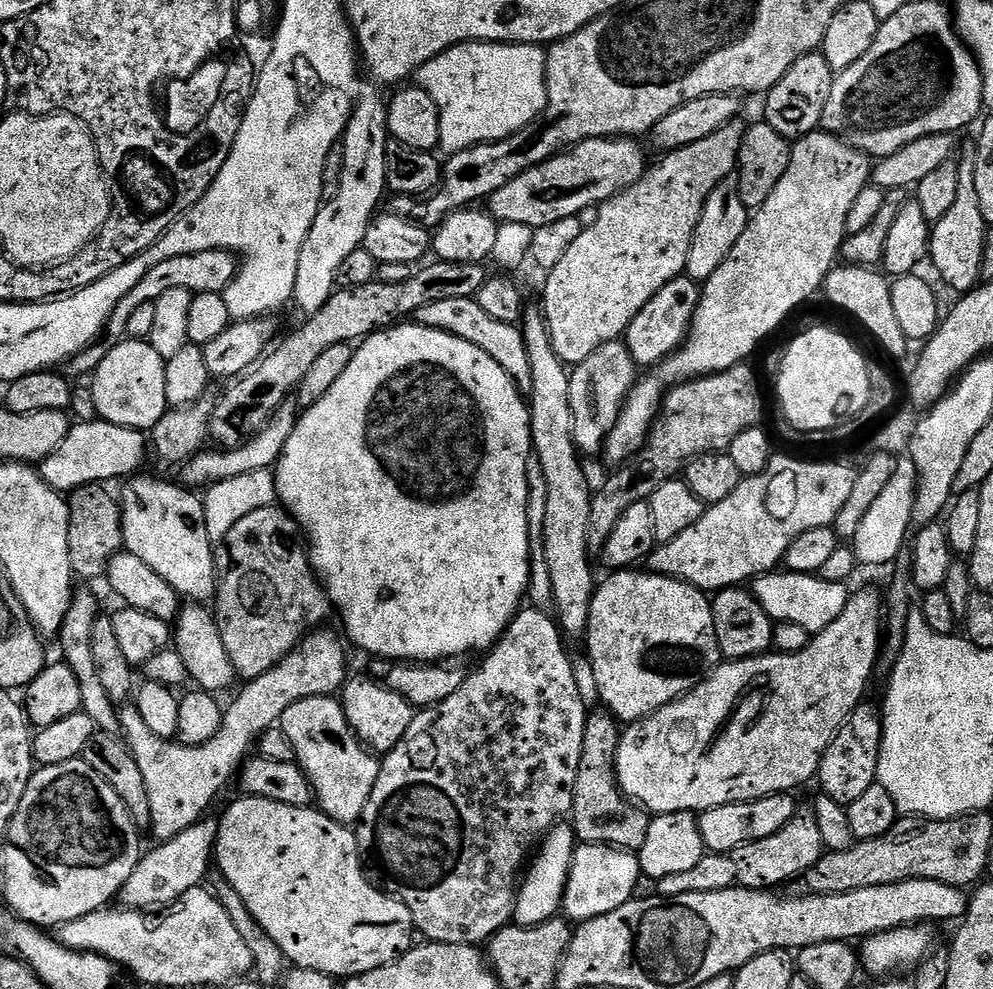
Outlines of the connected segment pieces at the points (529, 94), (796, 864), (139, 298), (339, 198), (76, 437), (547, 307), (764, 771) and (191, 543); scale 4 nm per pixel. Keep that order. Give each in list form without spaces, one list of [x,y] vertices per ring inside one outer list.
[[[465,42],[447,48],[442,54],[430,58],[417,68],[414,73],[415,83],[422,90],[426,90],[426,94],[434,98],[434,106],[438,106],[440,148],[448,154],[461,152],[475,144],[501,140],[511,132],[529,127],[543,113],[544,105],[548,103],[548,91],[544,81],[545,55],[545,49],[539,44]]]
[[[797,811],[792,820],[786,822],[776,834],[770,834],[770,838],[762,838],[753,844],[743,844],[731,853],[736,884],[741,888],[775,889],[780,886],[776,884],[784,884],[795,876],[797,879],[803,872],[810,870],[810,866],[814,866],[814,862],[818,862],[818,858],[823,856],[825,851],[815,811]]]
[[[221,248],[198,250],[198,254],[178,254],[178,258],[166,258],[166,262],[158,262],[158,266],[154,266],[154,270],[150,270],[142,278],[142,282],[138,282],[138,286],[134,286],[134,290],[130,290],[130,294],[126,294],[126,298],[122,298],[118,306],[114,306],[112,316],[108,319],[106,336],[109,336],[109,341],[112,342],[125,339],[126,322],[129,321],[130,314],[147,300],[155,301],[162,294],[166,294],[166,290],[186,290],[193,294],[206,294],[207,292],[223,294],[226,286],[230,286],[236,277],[237,267],[236,253],[227,252]]]
[[[364,100],[355,105],[348,118],[348,124],[344,127],[342,137],[342,148],[344,144],[344,156],[339,157],[340,162],[340,185],[333,196],[323,201],[320,213],[314,218],[310,226],[310,234],[306,234],[306,242],[302,246],[302,254],[298,254],[298,278],[294,286],[294,304],[304,311],[304,314],[311,314],[322,310],[326,302],[332,296],[336,288],[336,275],[338,266],[346,262],[349,254],[354,254],[364,243],[366,226],[371,222],[373,216],[377,215],[381,207],[380,199],[386,196],[388,183],[386,182],[386,146],[390,137],[388,135],[388,114],[385,101]]]
[[[97,418],[84,423],[73,423],[66,438],[62,438],[58,450],[40,461],[38,471],[55,492],[71,494],[86,484],[103,485],[108,482],[104,480],[116,480],[119,476],[131,477],[141,469],[139,467],[147,452],[149,455],[150,444],[141,429],[114,426]]]
[[[729,122],[716,132],[710,134],[708,138],[702,138],[700,142],[694,142],[690,146],[682,146],[678,150],[661,155],[660,161],[656,165],[649,167],[645,171],[644,176],[638,178],[636,182],[625,188],[623,192],[612,196],[606,203],[599,205],[595,209],[596,217],[592,220],[592,225],[581,227],[578,239],[570,246],[570,250],[566,250],[566,255],[562,257],[562,262],[558,262],[558,266],[554,266],[547,273],[548,281],[544,284],[544,304],[542,303],[542,311],[544,313],[544,321],[548,327],[549,342],[552,344],[554,354],[562,361],[565,366],[575,366],[581,364],[586,358],[590,358],[590,354],[594,354],[594,350],[598,350],[598,346],[602,346],[611,340],[620,340],[628,331],[630,322],[638,314],[638,310],[642,310],[642,306],[646,306],[646,302],[650,302],[650,298],[654,298],[654,294],[658,294],[658,290],[662,290],[662,286],[666,286],[666,282],[670,282],[674,277],[681,275],[686,266],[686,254],[690,254],[690,242],[692,235],[696,229],[698,218],[702,214],[702,206],[706,202],[706,198],[710,198],[712,191],[719,186],[727,176],[733,175],[737,171],[738,161],[740,159],[740,137],[742,135],[741,125],[736,122]]]
[[[860,588],[851,593],[838,618],[830,622],[821,632],[815,633],[809,639],[808,645],[801,652],[777,652],[769,650],[763,656],[751,656],[745,660],[730,660],[721,662],[711,669],[696,687],[691,688],[684,696],[679,696],[662,706],[654,714],[650,714],[639,723],[632,722],[620,733],[620,741],[616,747],[616,767],[614,775],[616,785],[620,791],[635,802],[639,807],[652,814],[661,812],[690,812],[699,814],[710,810],[714,806],[726,806],[734,802],[750,802],[767,796],[778,796],[791,793],[791,788],[804,784],[815,777],[820,770],[820,755],[826,746],[836,736],[838,729],[844,725],[846,718],[865,699],[864,691],[868,688],[868,678],[872,674],[872,667],[876,664],[876,647],[882,644],[882,596],[872,588]]]
[[[136,474],[127,481],[128,484],[118,492],[120,521],[124,531],[124,548],[132,552],[154,574],[158,574],[172,587],[177,596],[188,602],[208,602],[216,595],[216,553],[214,542],[208,537],[204,505],[201,497],[195,496],[187,487],[179,488],[168,480],[155,480],[152,476]]]

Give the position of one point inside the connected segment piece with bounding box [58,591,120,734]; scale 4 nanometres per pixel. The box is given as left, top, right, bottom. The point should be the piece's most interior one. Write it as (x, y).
(77, 628)

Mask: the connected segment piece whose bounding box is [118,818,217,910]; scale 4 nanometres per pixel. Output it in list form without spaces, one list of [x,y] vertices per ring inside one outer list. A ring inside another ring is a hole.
[[[211,818],[200,820],[194,826],[182,830],[174,838],[157,843],[141,855],[138,866],[134,866],[134,874],[126,878],[119,901],[123,907],[146,910],[166,906],[177,900],[187,890],[199,888],[205,883],[204,875],[208,872],[208,864],[213,863],[216,846],[217,821]]]

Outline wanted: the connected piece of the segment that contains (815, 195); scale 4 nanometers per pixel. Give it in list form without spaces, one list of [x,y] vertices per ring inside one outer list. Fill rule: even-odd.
[[[817,130],[810,133],[808,136],[802,136],[799,140],[792,144],[792,153],[790,154],[790,162],[786,166],[786,174],[782,174],[782,178],[778,178],[778,186],[774,186],[774,191],[771,192],[770,198],[766,198],[766,202],[762,202],[762,206],[755,209],[749,215],[748,225],[742,234],[742,238],[738,238],[738,242],[734,242],[734,250],[730,250],[730,254],[726,258],[726,262],[722,262],[722,266],[718,266],[718,270],[714,270],[714,274],[710,274],[710,278],[703,281],[700,288],[700,301],[694,310],[692,318],[692,325],[688,328],[688,334],[684,337],[683,344],[676,349],[672,355],[667,356],[666,359],[661,360],[659,364],[655,365],[651,370],[639,377],[633,383],[632,387],[628,389],[623,401],[622,407],[619,409],[618,415],[615,417],[612,429],[608,431],[608,436],[605,438],[602,445],[602,456],[612,463],[612,466],[619,466],[624,463],[628,457],[633,456],[640,451],[644,445],[644,439],[648,436],[649,430],[652,429],[652,424],[656,420],[656,413],[659,412],[661,403],[664,398],[664,393],[669,388],[675,388],[677,384],[684,383],[685,380],[696,380],[700,376],[711,376],[713,372],[721,372],[735,364],[743,364],[749,359],[748,355],[795,310],[799,304],[804,304],[812,295],[819,293],[824,286],[824,279],[827,278],[829,272],[832,271],[834,265],[837,263],[840,256],[840,248],[844,245],[844,237],[846,235],[846,214],[850,214],[850,206],[854,206],[854,198],[858,198],[858,194],[862,194],[862,190],[869,187],[870,184],[870,160],[863,152],[858,152],[846,142],[842,142],[836,136],[830,135],[829,132]]]

